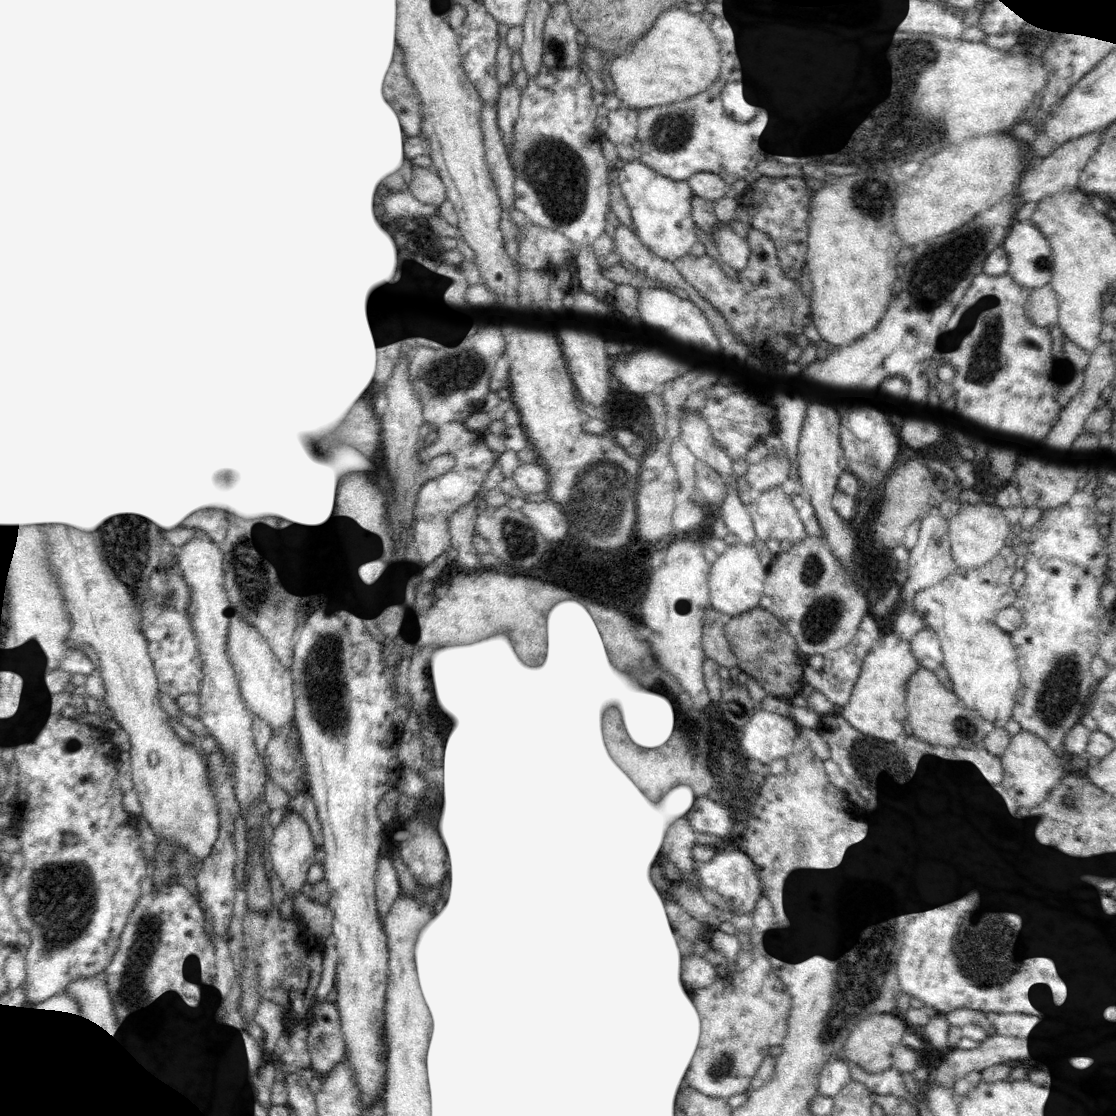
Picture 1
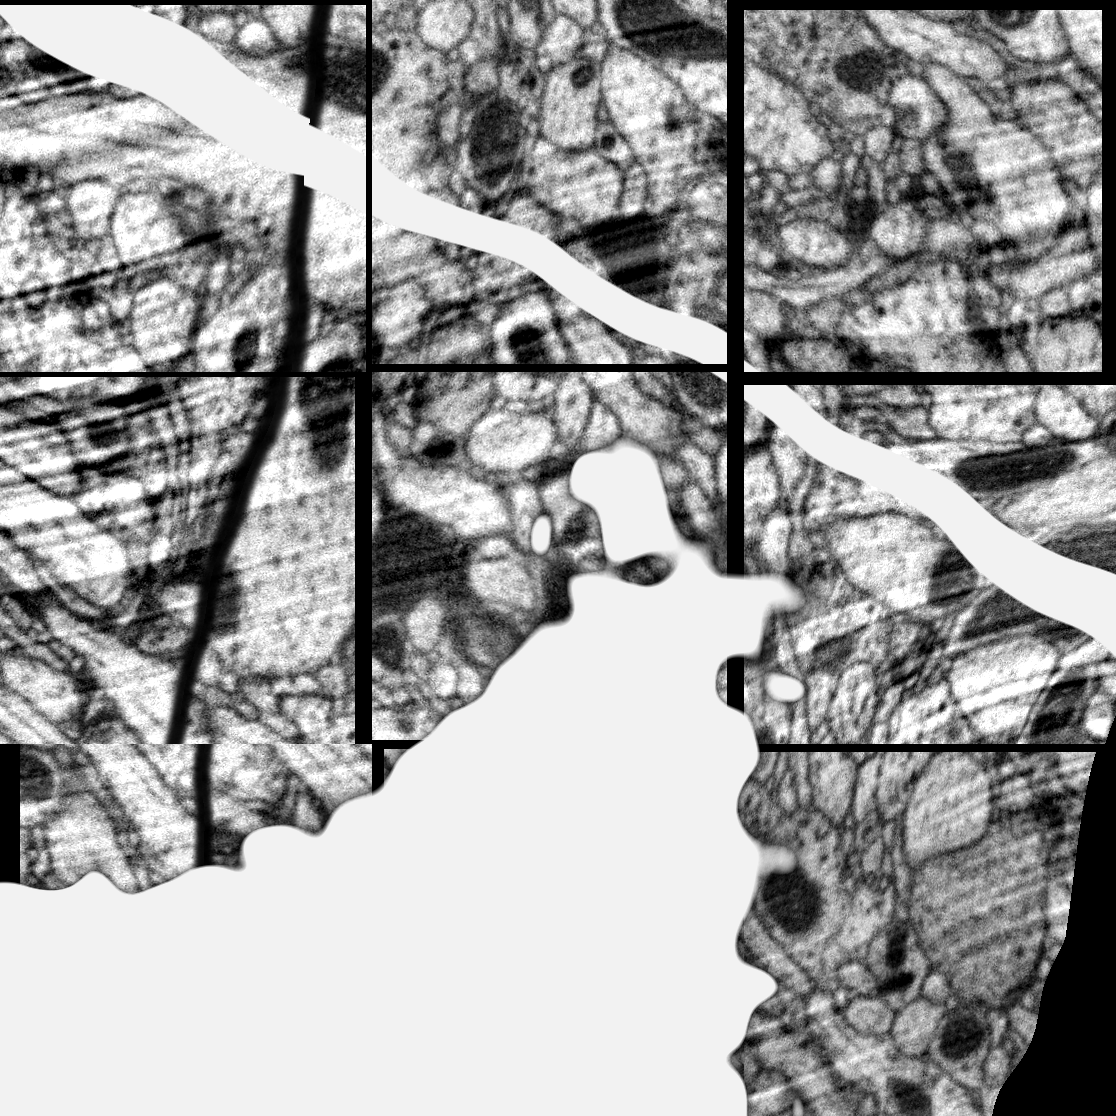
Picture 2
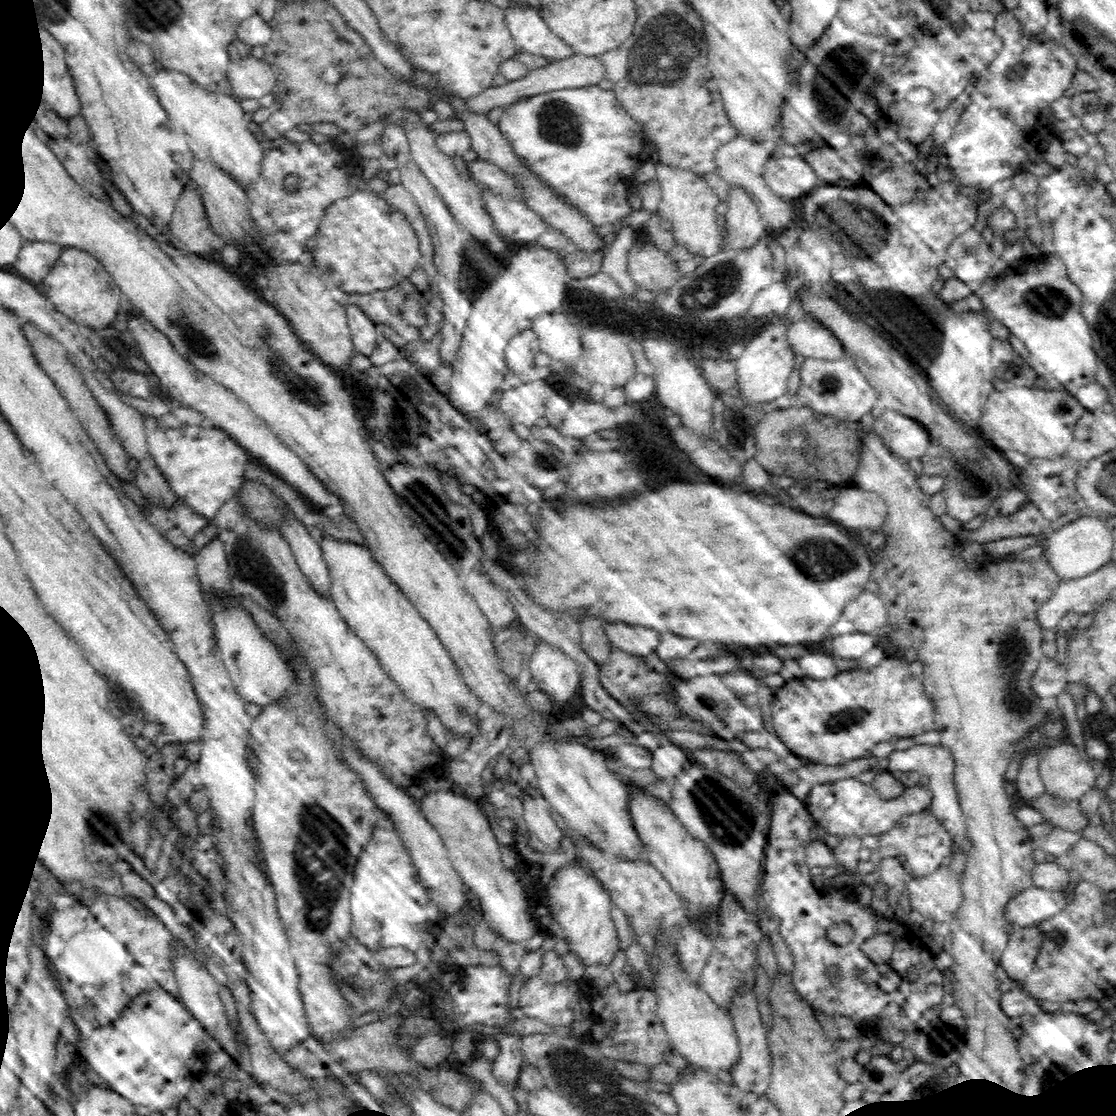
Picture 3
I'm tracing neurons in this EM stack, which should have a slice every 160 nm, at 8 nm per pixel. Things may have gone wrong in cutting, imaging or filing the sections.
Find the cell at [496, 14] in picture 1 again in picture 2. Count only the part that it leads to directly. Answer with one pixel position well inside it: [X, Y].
[913, 1027]

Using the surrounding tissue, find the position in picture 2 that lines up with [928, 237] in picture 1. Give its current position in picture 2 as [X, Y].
[1007, 496]

